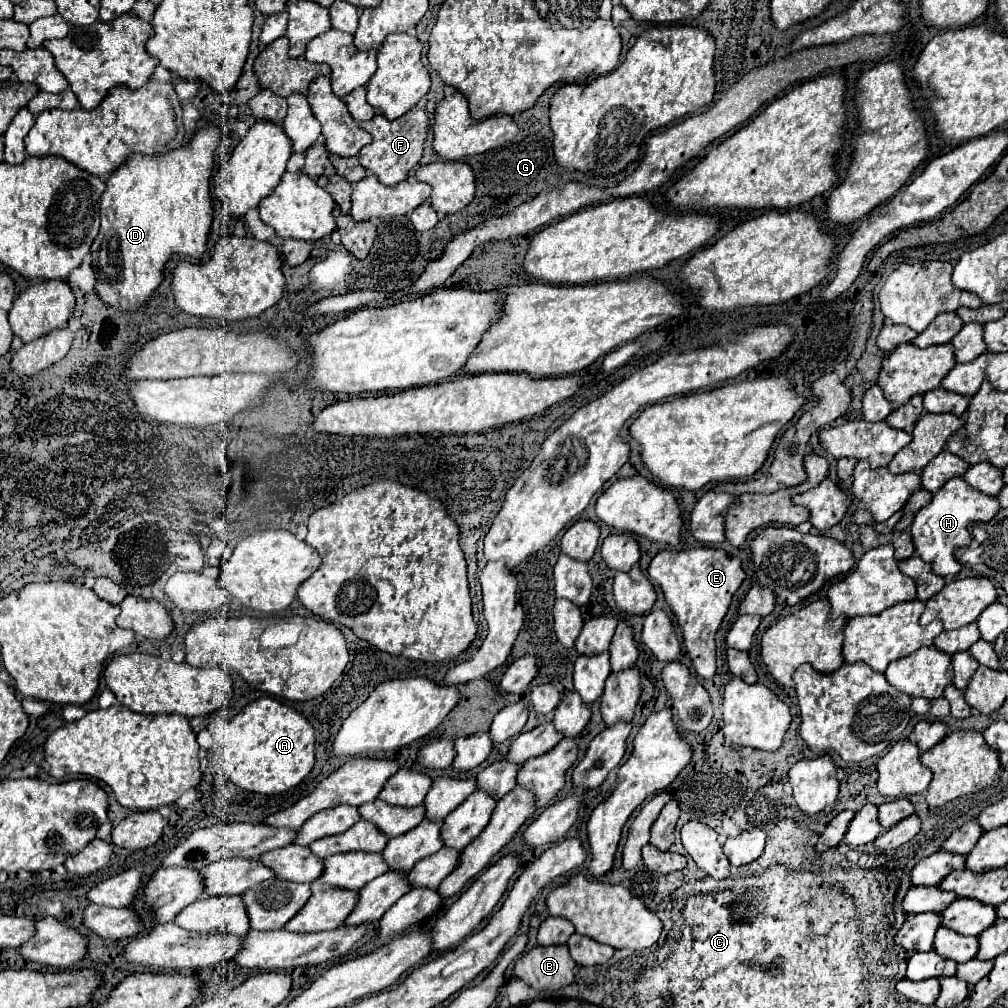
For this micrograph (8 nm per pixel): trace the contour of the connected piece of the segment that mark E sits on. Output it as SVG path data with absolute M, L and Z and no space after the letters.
M698 546L690 550L662 550L648 568L650 578L660 584L666 602L678 618L684 644L700 678L712 678L716 672L716 632L730 608L734 592L742 586L746 574L738 558L730 558L722 548Z

